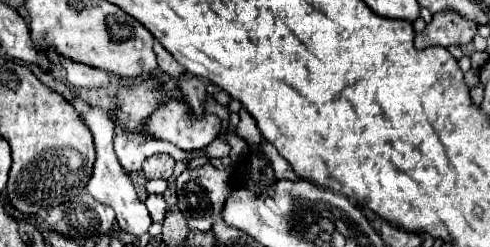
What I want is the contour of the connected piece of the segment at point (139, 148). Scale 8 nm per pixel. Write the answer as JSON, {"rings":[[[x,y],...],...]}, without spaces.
{"rings":[[[117,133],[115,135],[115,153],[123,165],[123,169],[139,171],[143,161],[155,153],[169,153],[175,159],[179,159],[179,149],[171,143],[163,143],[157,139],[137,137],[137,133]]]}

